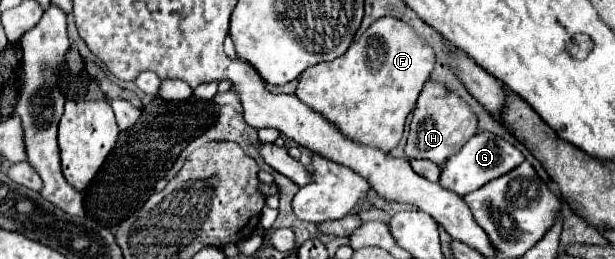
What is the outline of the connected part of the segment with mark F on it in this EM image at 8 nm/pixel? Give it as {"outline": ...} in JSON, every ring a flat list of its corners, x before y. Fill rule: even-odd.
{"outline":[[381,17,381,21,375,21,363,35,361,39,353,41,353,45,337,59,329,63,321,63,315,67,305,69,299,77,299,85,295,95,319,111,323,117,327,117,333,125,337,125,343,135,349,139,359,139,359,143,365,145,375,145,389,153,401,139,403,135,403,125,409,115,409,111,415,107,417,97,429,79,429,73,435,65,435,55,429,45,425,45,409,25,403,21,397,21,395,17]]}

